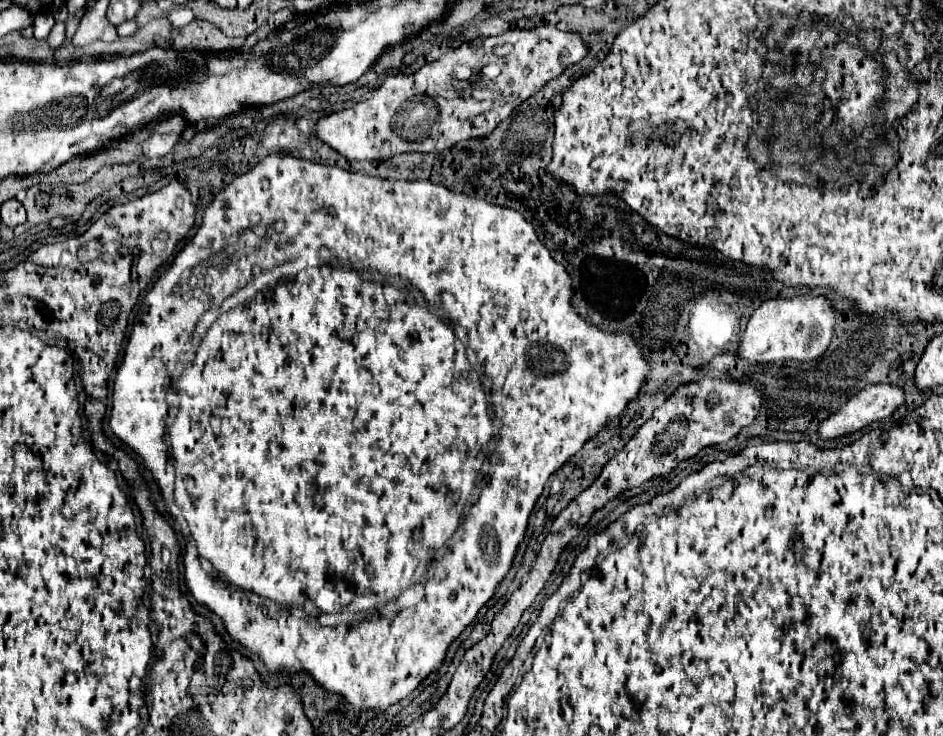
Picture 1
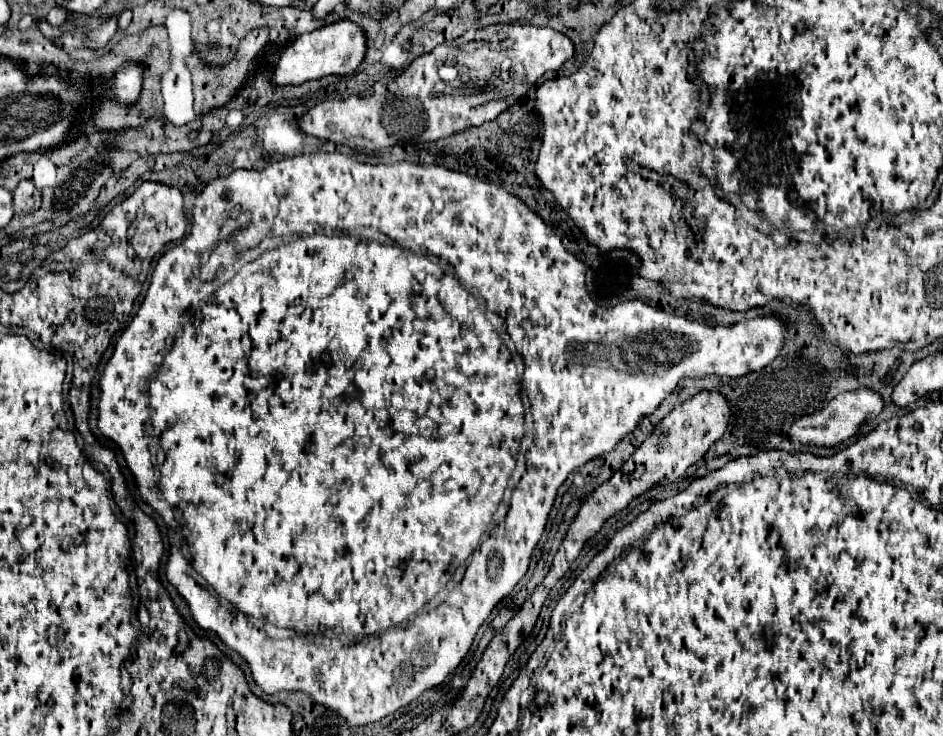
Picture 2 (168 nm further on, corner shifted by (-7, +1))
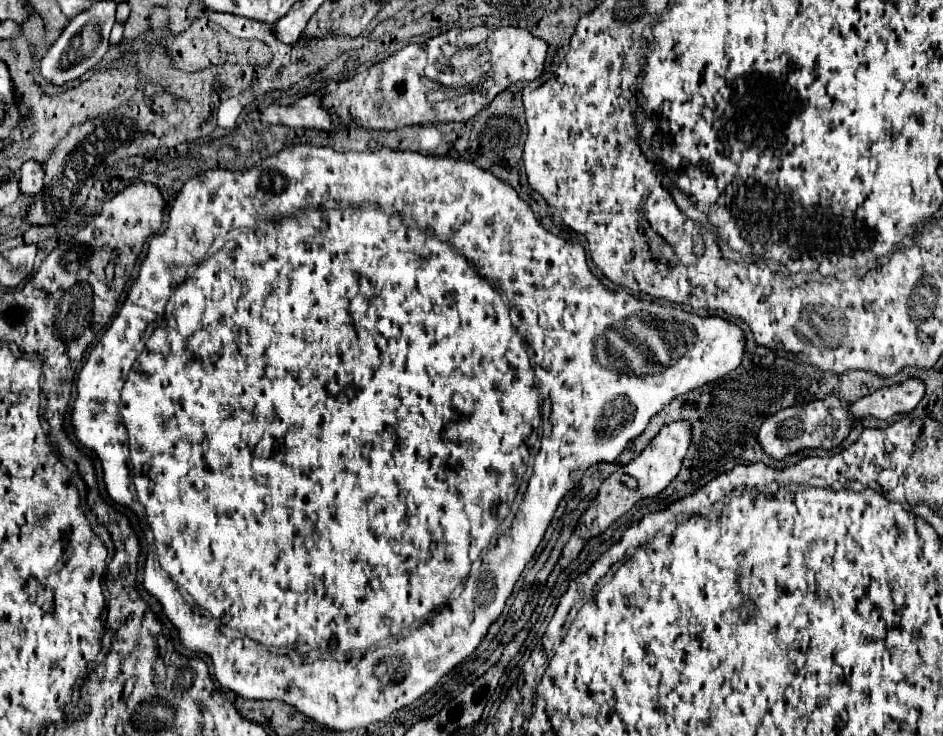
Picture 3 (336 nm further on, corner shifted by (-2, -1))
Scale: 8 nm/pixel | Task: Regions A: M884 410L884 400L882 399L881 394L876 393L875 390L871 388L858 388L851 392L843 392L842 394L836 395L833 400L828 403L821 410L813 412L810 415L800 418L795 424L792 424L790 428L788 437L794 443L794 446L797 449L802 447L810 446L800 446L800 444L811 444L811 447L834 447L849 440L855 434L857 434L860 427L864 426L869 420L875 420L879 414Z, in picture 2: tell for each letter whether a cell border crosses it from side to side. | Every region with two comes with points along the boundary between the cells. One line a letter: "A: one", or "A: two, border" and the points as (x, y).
A: one

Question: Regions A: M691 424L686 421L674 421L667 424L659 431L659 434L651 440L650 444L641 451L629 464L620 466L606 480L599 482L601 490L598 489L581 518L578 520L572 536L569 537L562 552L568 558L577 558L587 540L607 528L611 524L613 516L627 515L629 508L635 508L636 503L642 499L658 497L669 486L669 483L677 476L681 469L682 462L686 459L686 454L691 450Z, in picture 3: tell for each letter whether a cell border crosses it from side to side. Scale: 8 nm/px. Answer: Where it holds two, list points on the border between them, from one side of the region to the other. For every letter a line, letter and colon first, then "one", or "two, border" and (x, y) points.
A: one

